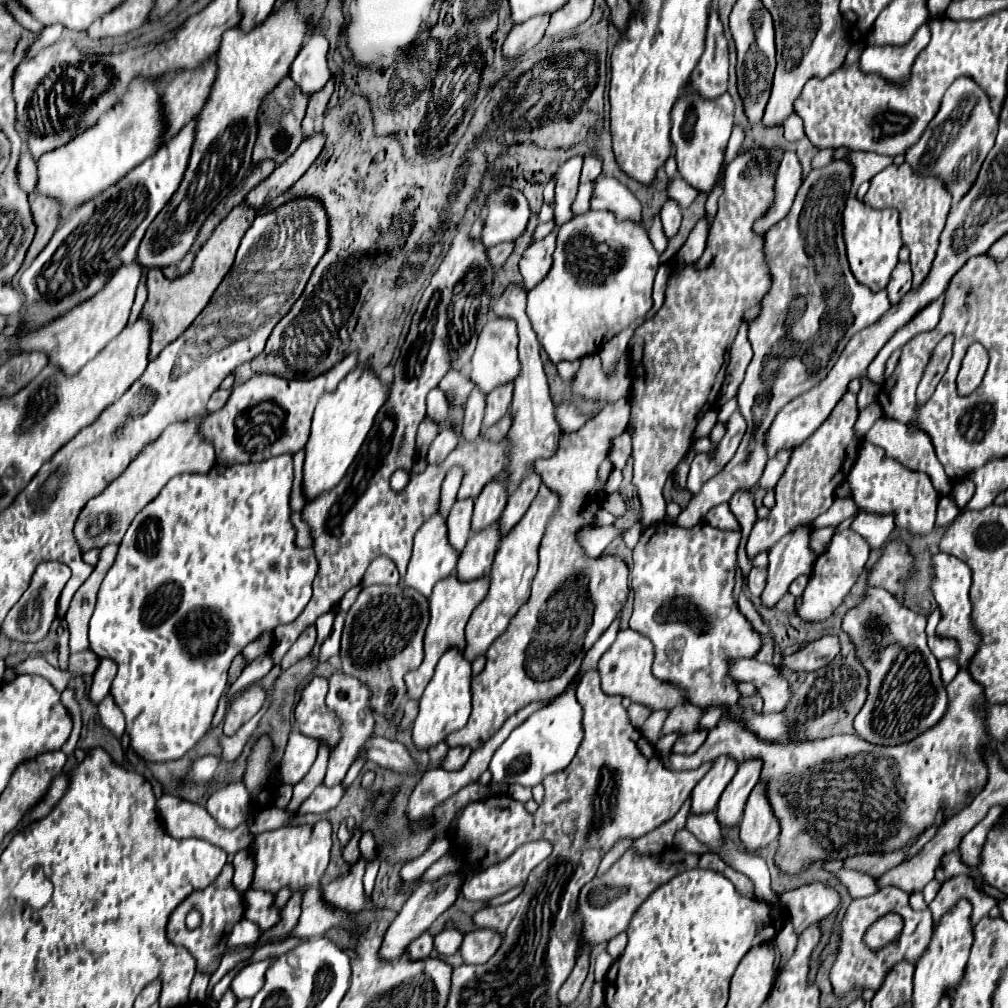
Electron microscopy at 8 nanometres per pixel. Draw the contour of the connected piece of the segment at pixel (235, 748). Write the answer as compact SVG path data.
M262 709L256 717L252 717L248 723L244 723L232 737L222 737L222 755L224 755L228 761L234 761L234 759L240 755L244 743L248 741L248 737L250 737L250 735L254 733L254 729L258 727L260 715L264 715L264 709Z

